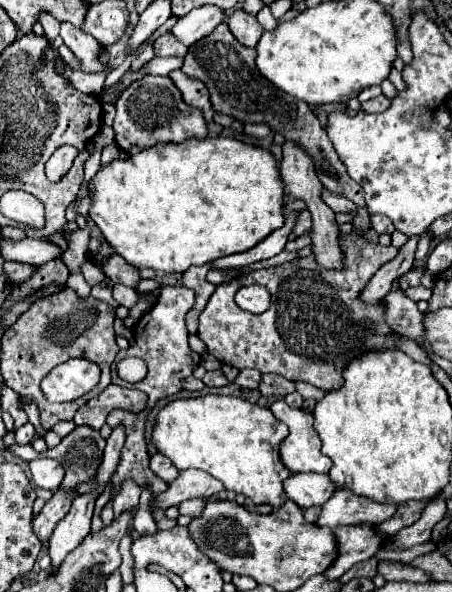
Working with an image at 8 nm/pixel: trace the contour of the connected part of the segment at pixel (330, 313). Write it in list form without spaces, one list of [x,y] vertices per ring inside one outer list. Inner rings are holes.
[[[353,232],[339,236],[339,246],[343,252],[341,268],[321,268],[311,254],[229,284],[219,284],[199,316],[197,334],[207,344],[207,352],[239,370],[257,368],[263,374],[275,372],[293,382],[303,380],[325,390],[337,390],[345,382],[343,370],[357,356],[369,350],[399,348],[399,336],[385,320],[387,304],[365,304],[361,300],[361,290],[371,276],[399,250],[371,244]],[[247,284],[261,284],[271,292],[269,310],[251,314],[237,306],[233,294]]]

